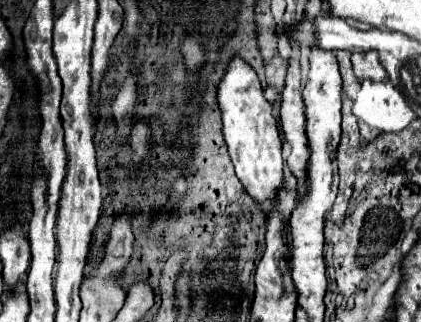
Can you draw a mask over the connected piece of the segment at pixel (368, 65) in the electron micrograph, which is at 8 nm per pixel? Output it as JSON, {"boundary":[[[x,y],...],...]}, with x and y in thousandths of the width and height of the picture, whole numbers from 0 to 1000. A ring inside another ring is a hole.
{"boundary":[[[886,152],[872,158],[872,165],[838,165],[834,196],[838,196],[843,233],[857,252],[862,245],[900,252],[900,245],[914,239],[914,214],[910,214],[910,202],[900,202],[900,165],[891,165]]]}

